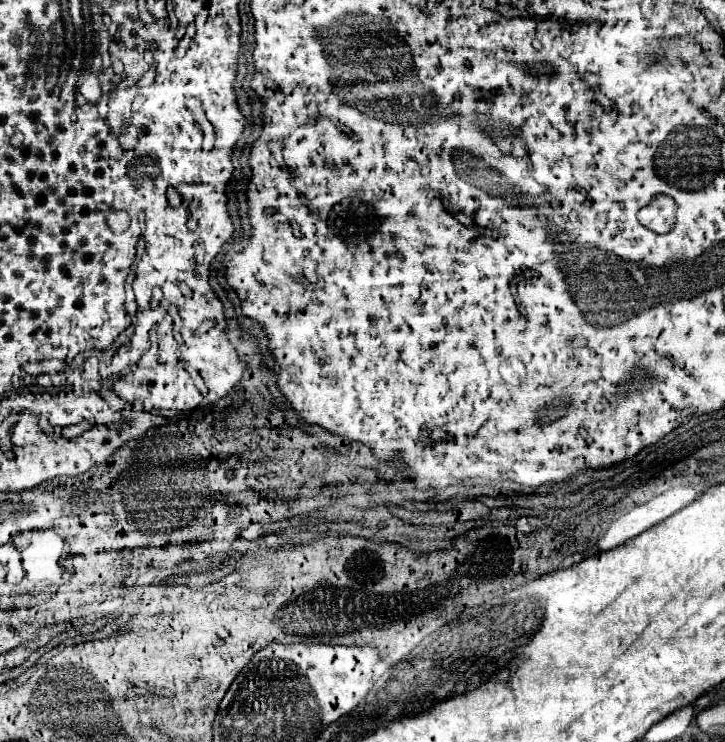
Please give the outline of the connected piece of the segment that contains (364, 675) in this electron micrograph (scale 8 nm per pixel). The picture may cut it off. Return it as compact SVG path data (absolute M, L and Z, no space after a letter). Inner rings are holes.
M314 643L314 647L302 647L302 655L298 655L298 667L306 671L306 679L310 679L310 687L318 691L318 703L322 703L322 711L330 715L330 719L338 719L338 715L350 713L370 691L374 683L374 665L380 661L380 651L372 643L362 645L324 645Z

